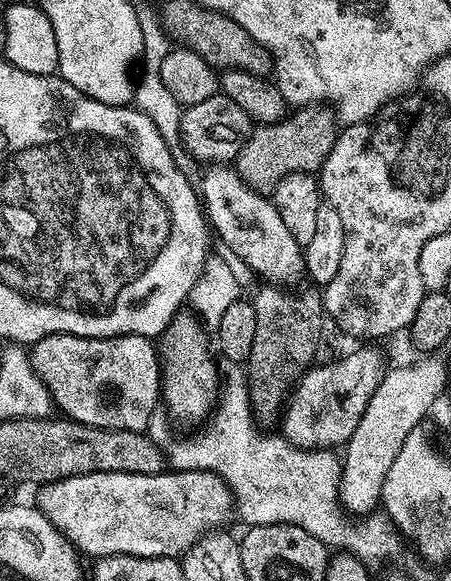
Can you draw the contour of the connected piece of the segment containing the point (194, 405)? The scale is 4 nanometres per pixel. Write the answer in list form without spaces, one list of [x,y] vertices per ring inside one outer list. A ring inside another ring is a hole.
[[[186,309],[174,315],[172,321],[161,333],[160,363],[164,368],[162,392],[165,406],[175,420],[202,417],[204,419],[211,414],[216,400],[219,398],[220,371],[218,375],[217,369],[214,368],[214,359],[210,356],[212,343],[211,340],[209,343],[206,338],[208,338],[207,334],[204,332],[198,316]]]

